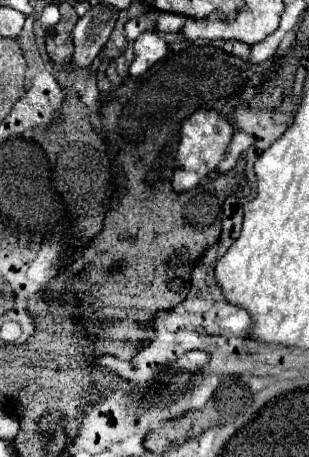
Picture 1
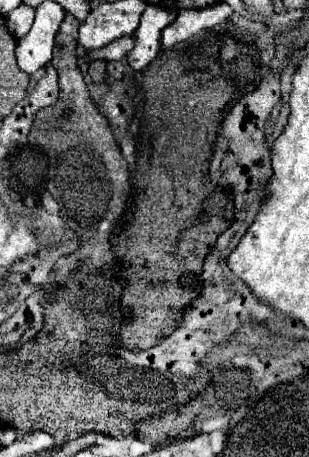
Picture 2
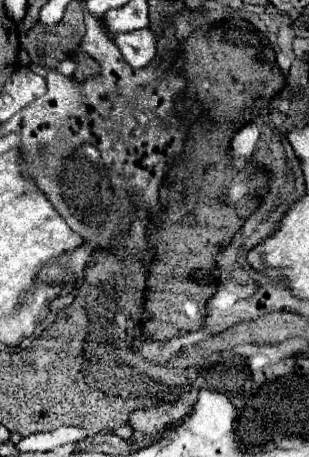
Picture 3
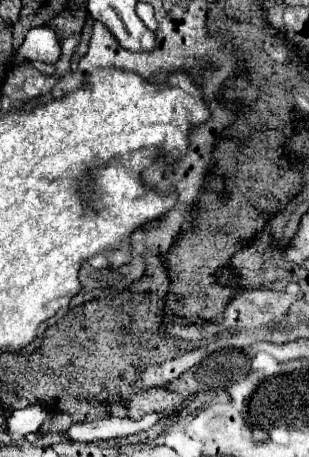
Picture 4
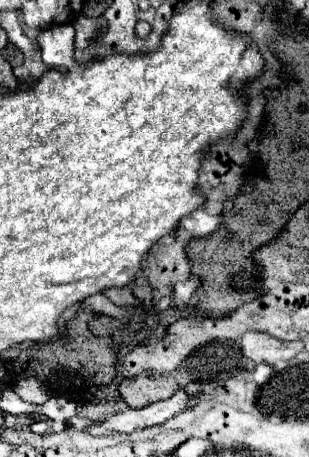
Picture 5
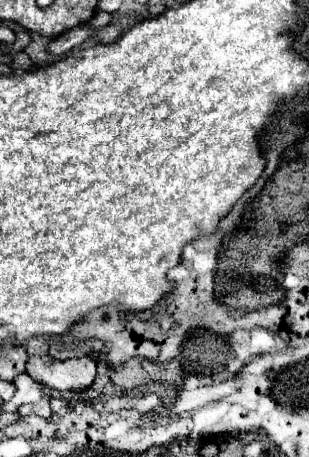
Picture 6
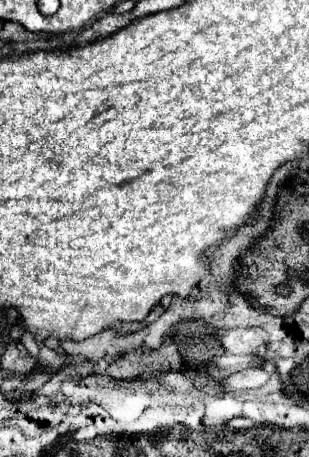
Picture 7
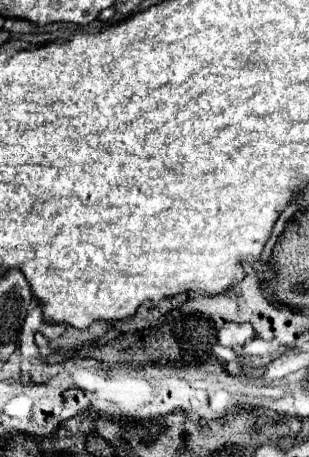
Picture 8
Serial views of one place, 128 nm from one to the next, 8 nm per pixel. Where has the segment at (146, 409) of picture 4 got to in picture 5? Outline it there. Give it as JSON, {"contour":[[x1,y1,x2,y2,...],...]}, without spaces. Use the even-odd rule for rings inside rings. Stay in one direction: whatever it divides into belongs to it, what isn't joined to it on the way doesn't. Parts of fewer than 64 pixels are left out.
{"contour":[[180,366,170,376,156,378,156,376,142,374,138,378,124,380,118,390,130,408,144,408,148,404,154,404,154,402,174,396,188,382,190,382,190,374,184,366]]}

